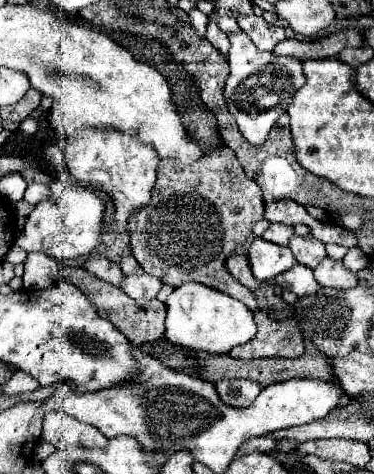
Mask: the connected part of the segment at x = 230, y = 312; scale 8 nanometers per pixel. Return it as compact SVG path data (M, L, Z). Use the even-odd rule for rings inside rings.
M185 283L177 287L167 299L167 321L165 321L165 337L167 341L207 353L229 353L233 347L243 345L253 339L257 325L253 321L253 313L237 299L203 287L201 283Z

